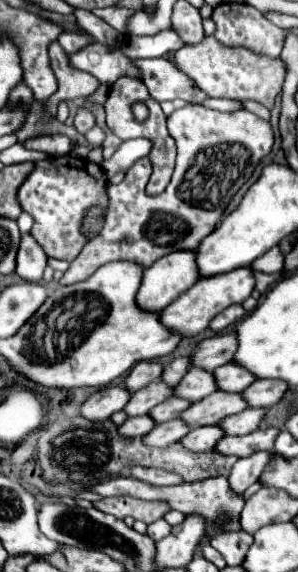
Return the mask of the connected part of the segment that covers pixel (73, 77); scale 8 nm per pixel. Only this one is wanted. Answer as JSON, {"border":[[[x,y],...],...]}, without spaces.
{"border":[[[53,43],[49,47],[49,58],[51,67],[57,75],[59,81],[59,89],[55,95],[49,97],[47,101],[47,111],[51,113],[51,117],[57,115],[57,105],[61,101],[71,101],[77,97],[87,97],[91,95],[101,83],[91,74],[79,69],[75,69],[69,63],[67,53],[63,51],[63,47],[59,43]]]}

